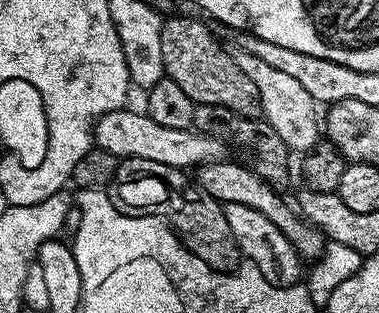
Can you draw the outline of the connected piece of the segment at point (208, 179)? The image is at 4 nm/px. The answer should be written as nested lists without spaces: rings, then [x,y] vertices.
[[[233,161],[207,162],[196,167],[195,182],[201,193],[206,198],[214,198],[216,202],[222,204],[226,202],[247,204],[247,208],[255,208],[255,212],[263,212],[263,216],[267,216],[271,220],[271,224],[275,224],[275,228],[279,228],[279,232],[283,232],[285,236],[293,241],[293,246],[297,249],[297,255],[302,260],[309,260],[309,258],[310,260],[316,260],[321,257],[327,243],[325,235],[316,227],[310,225],[292,205],[289,207],[277,195],[280,193],[253,171],[252,165],[240,166],[239,163]]]

